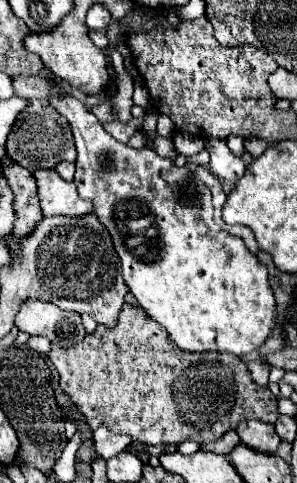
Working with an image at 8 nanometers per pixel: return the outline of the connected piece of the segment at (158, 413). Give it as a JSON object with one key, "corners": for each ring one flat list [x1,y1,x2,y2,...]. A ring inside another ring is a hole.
{"corners":[[132,304,122,306,116,326,104,328,100,324,72,348,52,346,48,358,60,374,60,388,86,416,86,424,92,430,106,426,114,434,128,434,144,444,182,444,188,438,196,442,214,442,228,430,236,428,242,420,254,418,274,424,280,416,274,394,252,380,250,370,240,358,218,352,184,352,172,344,168,332,164,332,164,328,160,328,144,308]]}

